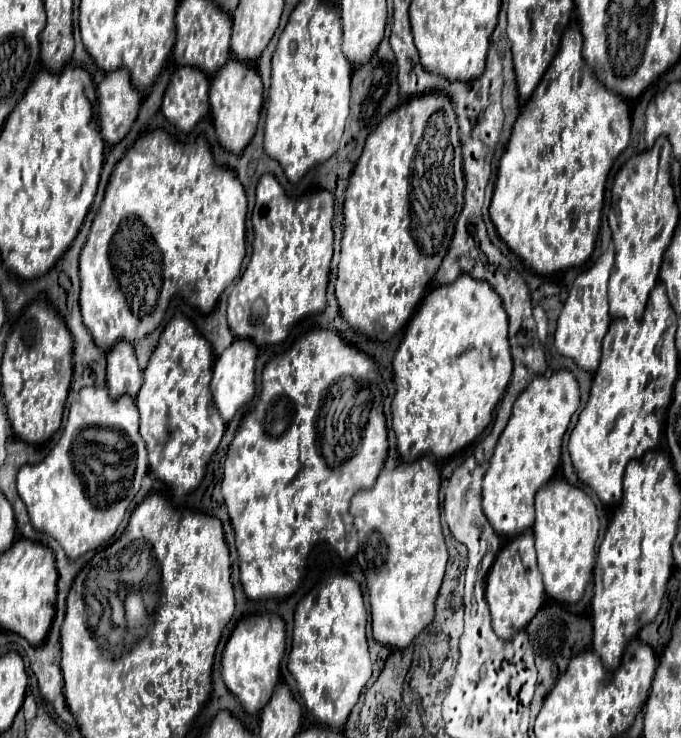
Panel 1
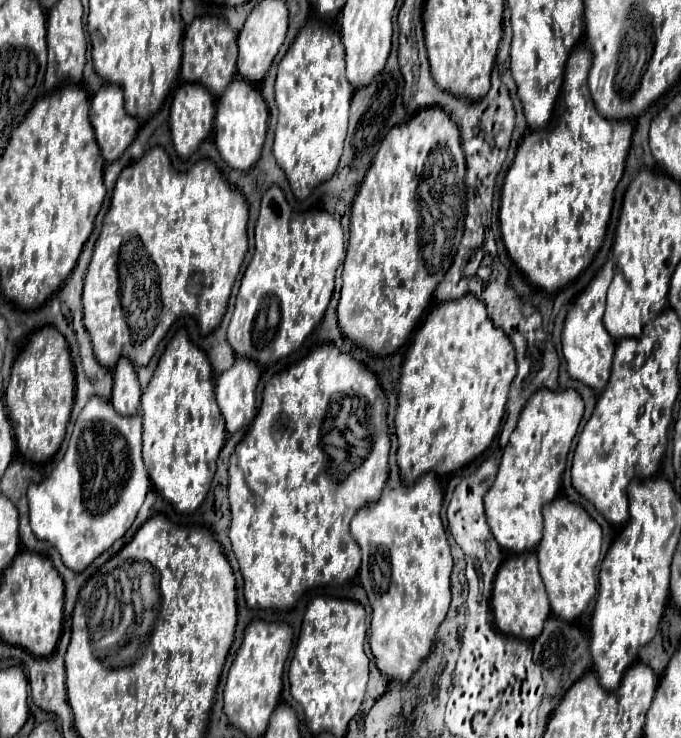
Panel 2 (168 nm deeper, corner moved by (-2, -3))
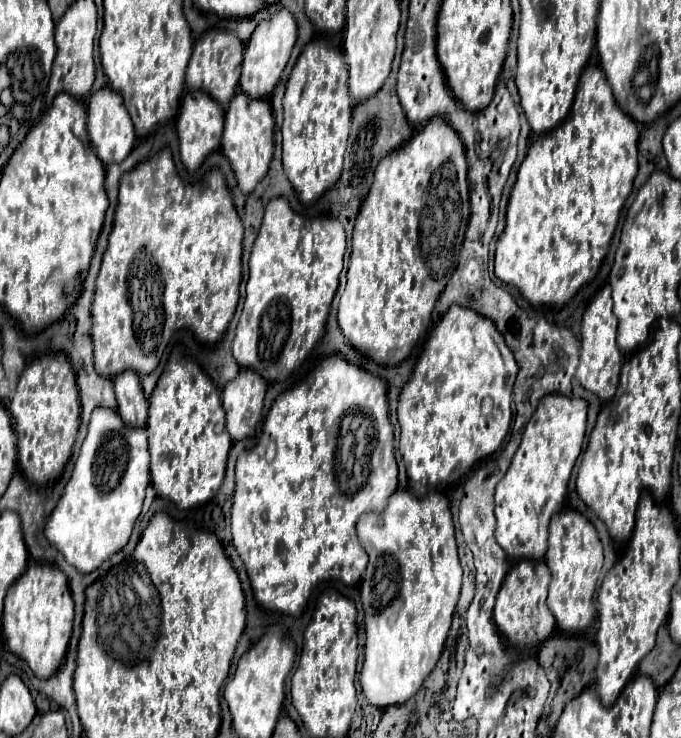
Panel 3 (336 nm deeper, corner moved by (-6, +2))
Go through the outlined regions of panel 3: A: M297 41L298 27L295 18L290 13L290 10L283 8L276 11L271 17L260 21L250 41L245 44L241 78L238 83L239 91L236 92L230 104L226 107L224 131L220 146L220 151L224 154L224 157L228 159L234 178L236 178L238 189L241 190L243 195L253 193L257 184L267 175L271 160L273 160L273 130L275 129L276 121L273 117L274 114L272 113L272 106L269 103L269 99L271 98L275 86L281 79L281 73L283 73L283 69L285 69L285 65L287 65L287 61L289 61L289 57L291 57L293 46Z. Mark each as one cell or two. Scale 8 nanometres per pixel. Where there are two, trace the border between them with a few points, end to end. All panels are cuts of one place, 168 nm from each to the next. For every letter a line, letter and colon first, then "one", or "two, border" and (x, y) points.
A: two, border (239, 91), (252, 97), (268, 100)

